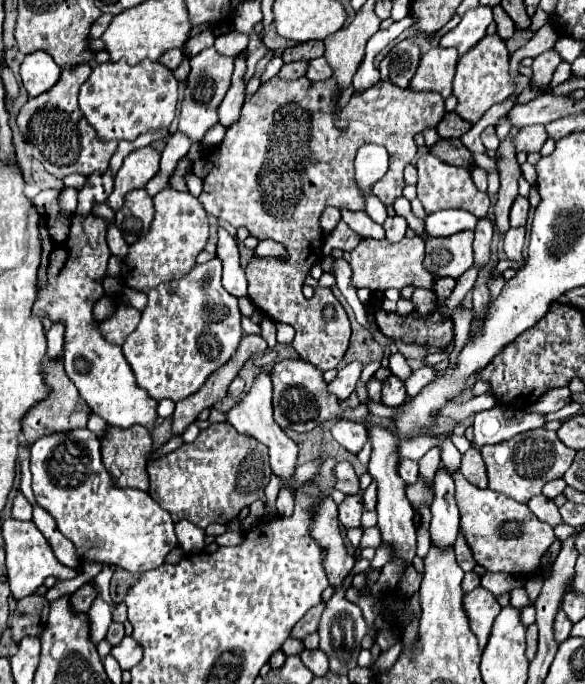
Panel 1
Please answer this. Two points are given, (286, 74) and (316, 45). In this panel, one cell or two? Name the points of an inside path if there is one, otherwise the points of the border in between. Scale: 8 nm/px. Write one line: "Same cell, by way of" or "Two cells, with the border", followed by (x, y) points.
Two cells, with the border (285, 64), (301, 60), (308, 61)

